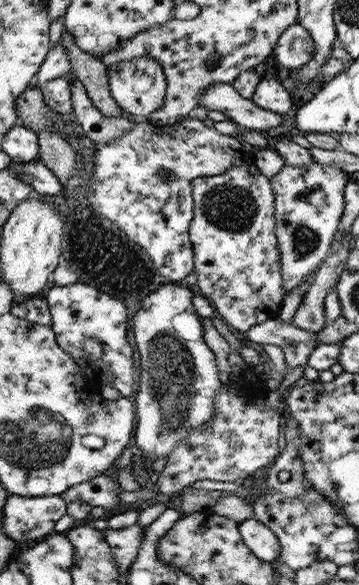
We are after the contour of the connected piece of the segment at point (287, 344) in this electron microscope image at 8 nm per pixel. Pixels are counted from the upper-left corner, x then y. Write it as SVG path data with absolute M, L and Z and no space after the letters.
M276 318L263 321L244 334L252 343L270 343L281 347L287 369L304 366L304 376L312 382L316 378L316 371L307 364L307 359L312 350L320 344L315 338L317 333L318 331L306 331Z

